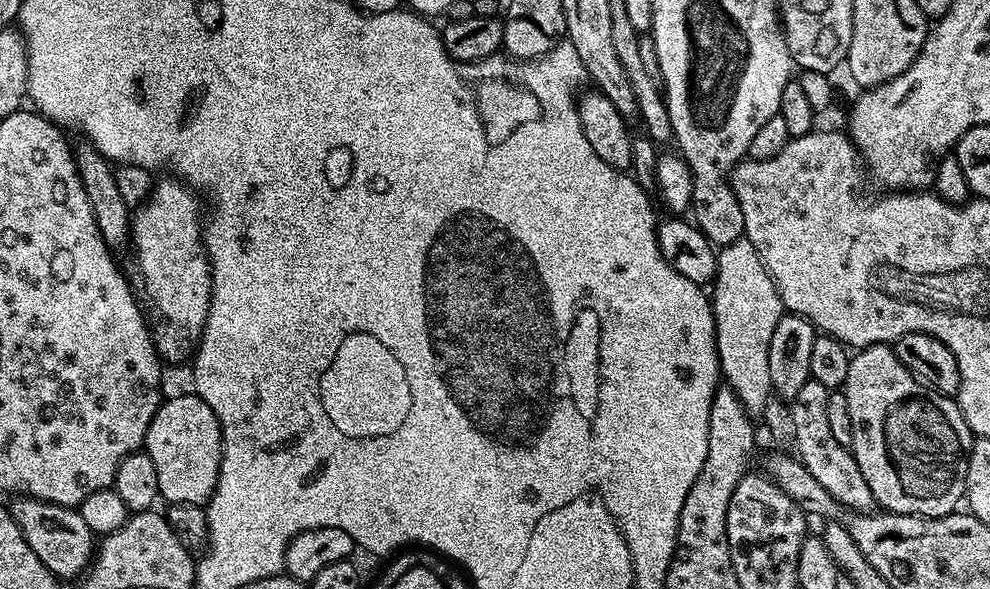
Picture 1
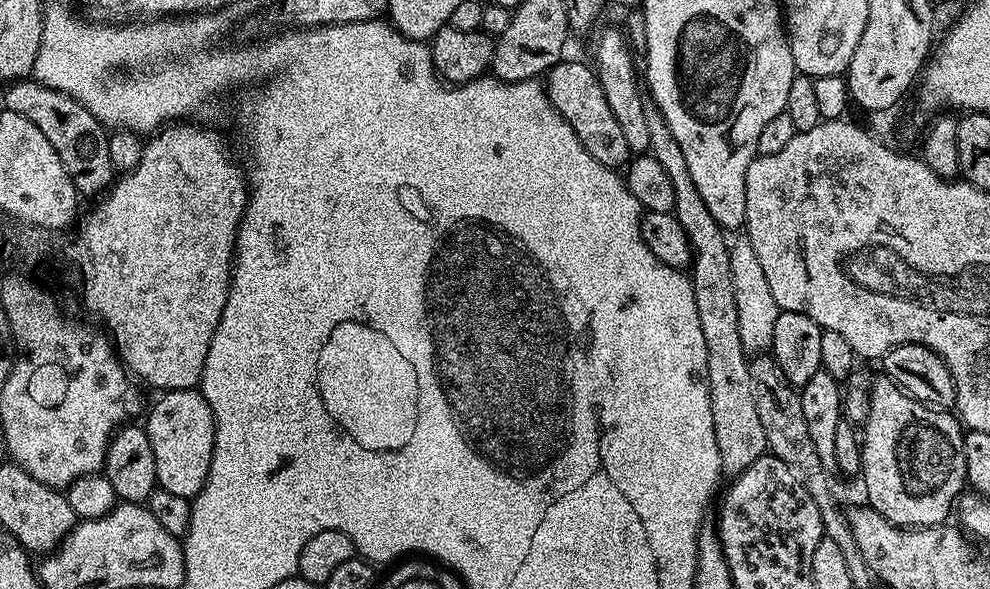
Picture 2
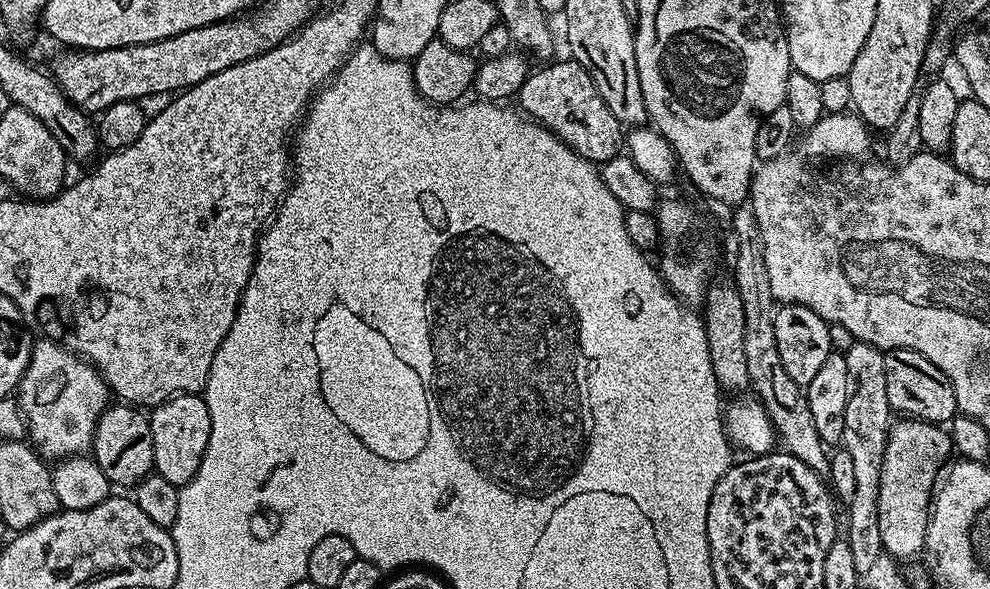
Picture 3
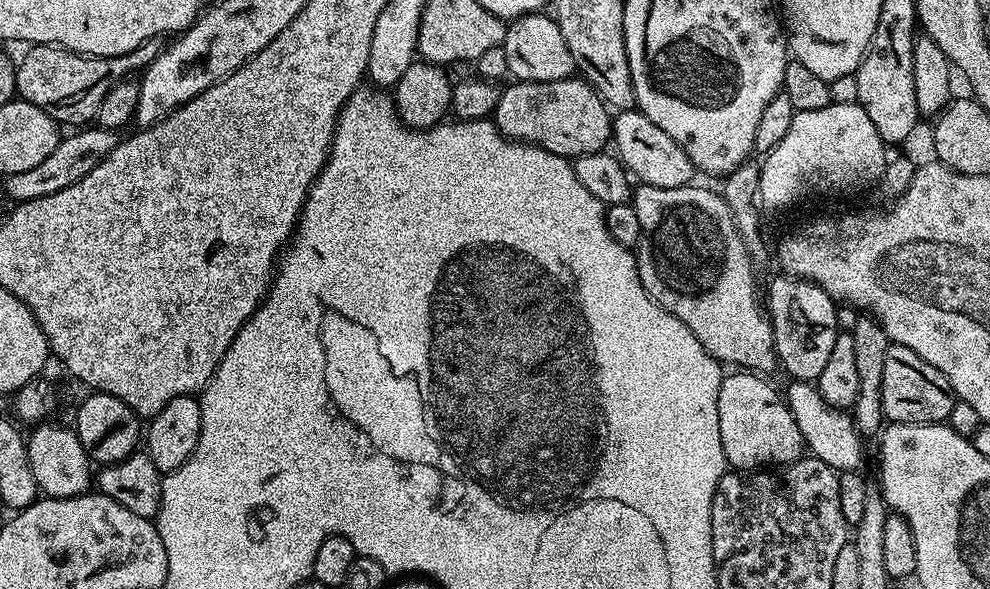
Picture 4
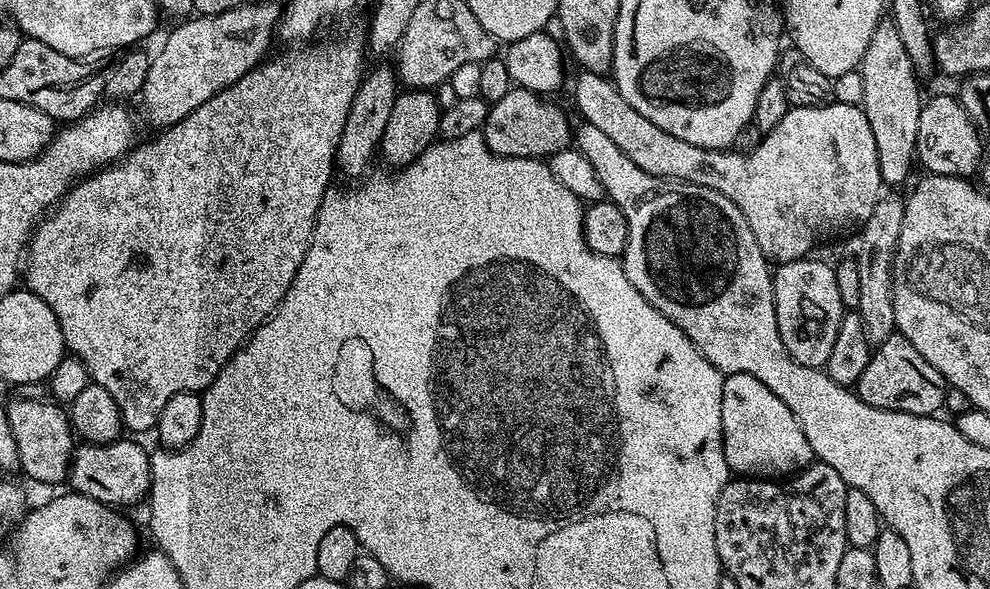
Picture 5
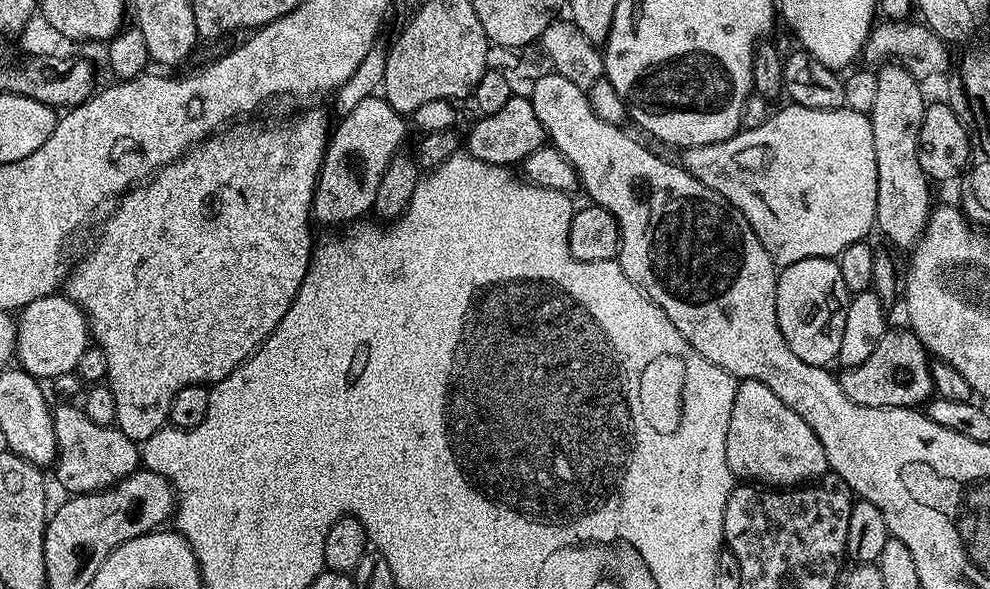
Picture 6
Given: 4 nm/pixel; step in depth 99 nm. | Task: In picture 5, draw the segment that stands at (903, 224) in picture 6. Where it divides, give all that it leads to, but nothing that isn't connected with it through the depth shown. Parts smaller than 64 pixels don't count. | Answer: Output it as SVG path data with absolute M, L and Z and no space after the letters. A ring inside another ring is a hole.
M881 18L878 22L878 26L874 30L874 38L870 38L870 46L866 46L866 54L860 59L860 66L858 71L862 74L864 83L866 85L866 98L863 102L863 110L866 114L866 118L870 122L870 131L874 134L874 146L878 150L878 166L880 167L880 173L884 179L885 185L891 186L891 184L900 184L908 175L912 172L912 160L914 164L914 157L916 156L916 139L918 138L918 114L920 113L920 106L922 103L922 95L920 96L920 88L918 83L918 77L915 70L912 68L910 58L906 55L906 46L902 46L902 37L898 34L898 30L894 22L890 18Z

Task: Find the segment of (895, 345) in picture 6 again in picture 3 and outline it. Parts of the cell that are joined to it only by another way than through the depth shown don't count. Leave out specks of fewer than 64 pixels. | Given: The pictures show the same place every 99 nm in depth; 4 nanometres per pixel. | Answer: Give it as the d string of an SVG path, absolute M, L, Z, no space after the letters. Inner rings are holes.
M889 348L884 353L886 362L886 398L890 398L893 413L913 420L929 420L932 424L947 425L957 415L954 386L950 386L950 378L930 362L930 358L922 358L914 350L905 348Z

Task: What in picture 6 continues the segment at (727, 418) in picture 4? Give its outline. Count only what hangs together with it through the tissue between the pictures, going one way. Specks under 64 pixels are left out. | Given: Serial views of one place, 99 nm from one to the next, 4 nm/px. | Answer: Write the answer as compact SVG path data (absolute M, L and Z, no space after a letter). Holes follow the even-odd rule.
M757 380L737 383L734 410L730 410L730 430L726 430L726 462L737 481L755 482L776 490L807 485L829 471L826 450L822 450L818 434L770 386L762 386Z

